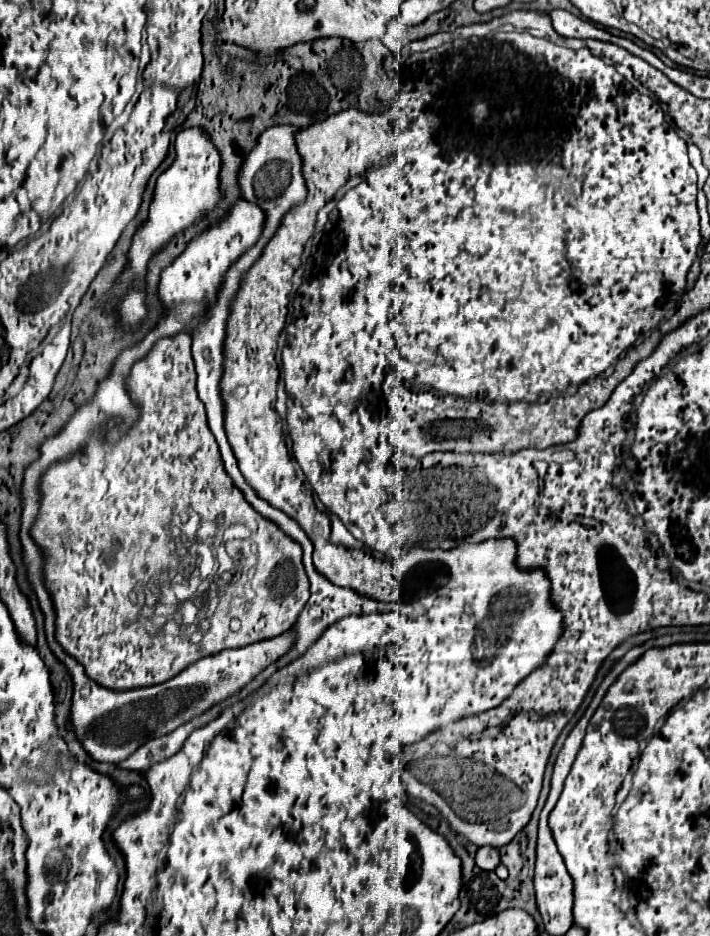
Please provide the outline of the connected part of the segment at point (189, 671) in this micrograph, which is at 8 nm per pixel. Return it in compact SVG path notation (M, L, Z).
M286 631L280 637L260 641L244 649L230 649L214 657L204 657L166 683L132 691L110 691L106 687L98 687L92 679L86 677L80 663L72 669L66 667L66 673L72 679L72 707L68 729L74 731L84 751L94 761L124 761L146 741L174 731L176 727L204 713L208 707L236 693L266 665L284 655L292 643L294 631Z

